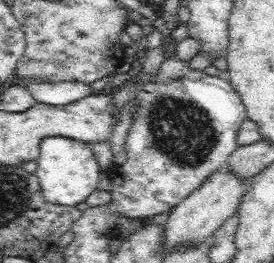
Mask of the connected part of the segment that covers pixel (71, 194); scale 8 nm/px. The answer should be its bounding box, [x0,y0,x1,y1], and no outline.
[35,136,101,206]

